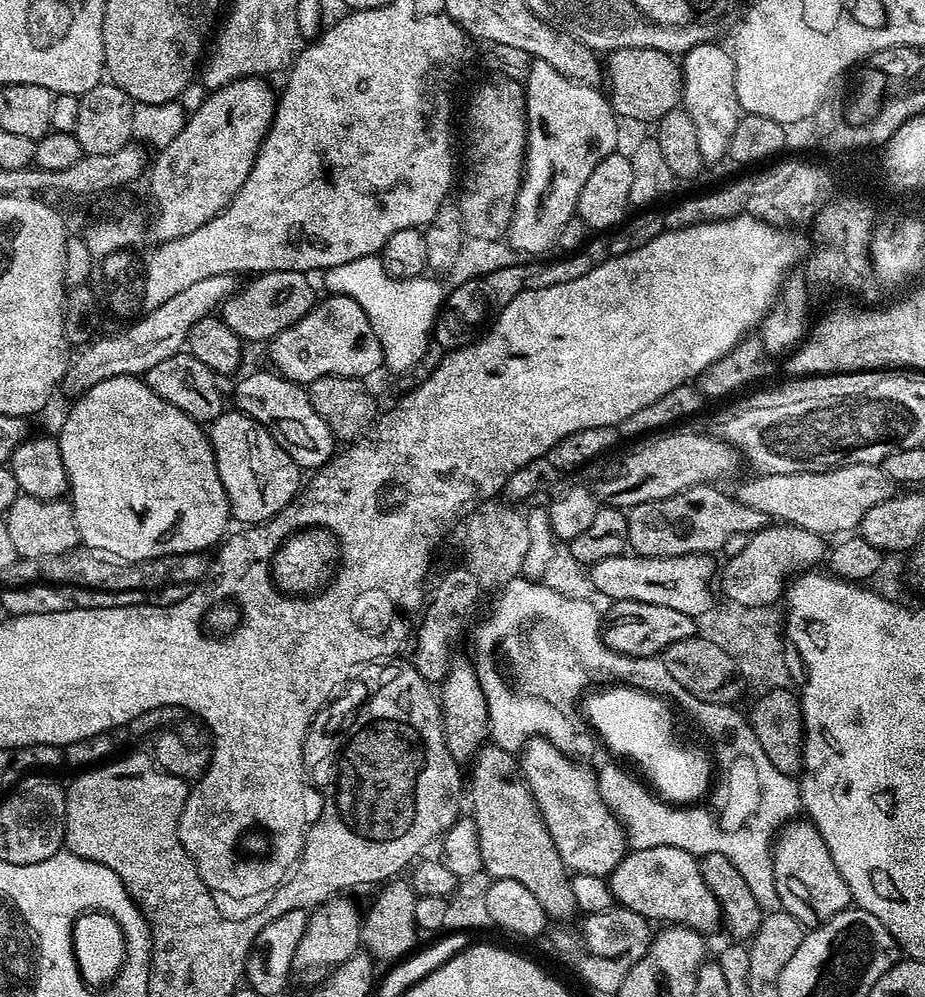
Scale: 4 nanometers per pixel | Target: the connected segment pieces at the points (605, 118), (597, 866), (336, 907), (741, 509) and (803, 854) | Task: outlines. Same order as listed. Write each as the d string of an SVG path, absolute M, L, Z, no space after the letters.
M532 60L530 66L528 82L523 85L527 112L523 180L506 233L507 242L521 254L544 252L556 244L562 226L576 216L578 194L586 178L602 158L617 151L621 124L599 87L574 82L541 60Z
M532 738L524 744L518 756L521 773L528 789L532 792L534 802L544 820L546 830L550 830L550 838L554 838L554 846L558 846L558 854L562 858L569 873L594 874L605 878L612 873L614 866L624 857L626 851L625 828L619 817L608 808L599 790L597 773L584 764L575 764L576 760L567 752L563 752L545 738Z
M333 898L324 904L317 904L308 912L306 930L302 934L302 942L298 942L292 963L292 976L295 979L323 981L332 969L361 951L362 912L359 907L356 909L350 901L344 899L348 898Z
M695 484L684 492L627 509L628 546L638 556L716 554L731 536L747 537L769 527L770 518L710 484Z
M796 818L783 825L772 845L770 875L776 883L779 907L790 913L805 929L817 928L853 903L850 886L846 886L842 874L838 874L838 866L834 866L834 858L830 858L830 850L826 850L822 834L818 834L807 818Z

